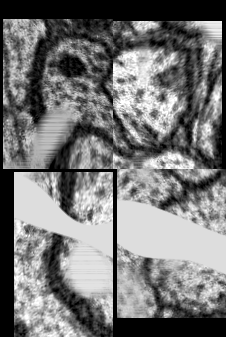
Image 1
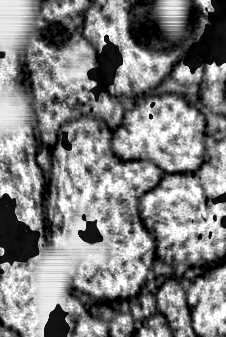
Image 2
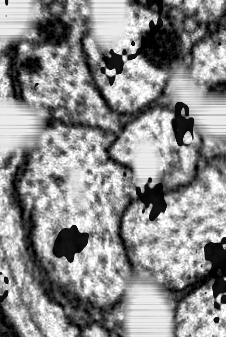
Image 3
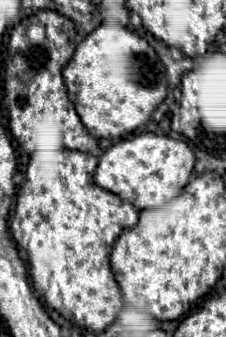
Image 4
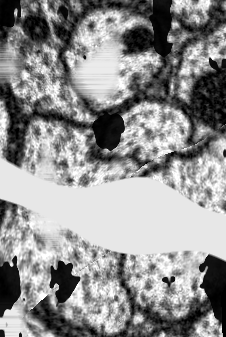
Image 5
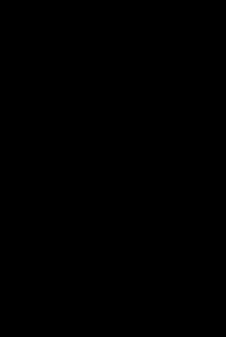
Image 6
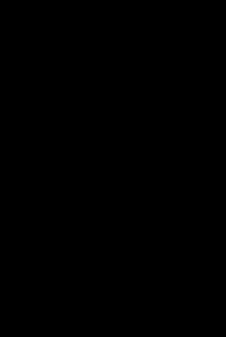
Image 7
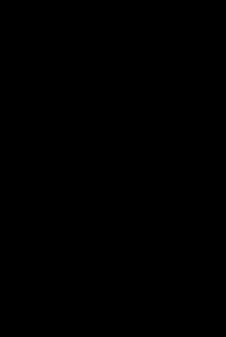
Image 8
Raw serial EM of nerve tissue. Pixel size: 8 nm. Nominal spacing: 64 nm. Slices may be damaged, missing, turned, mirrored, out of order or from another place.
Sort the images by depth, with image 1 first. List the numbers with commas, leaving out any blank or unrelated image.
1, 5, 4, 3, 2

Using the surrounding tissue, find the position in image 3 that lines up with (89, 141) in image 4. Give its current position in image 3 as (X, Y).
(112, 116)

